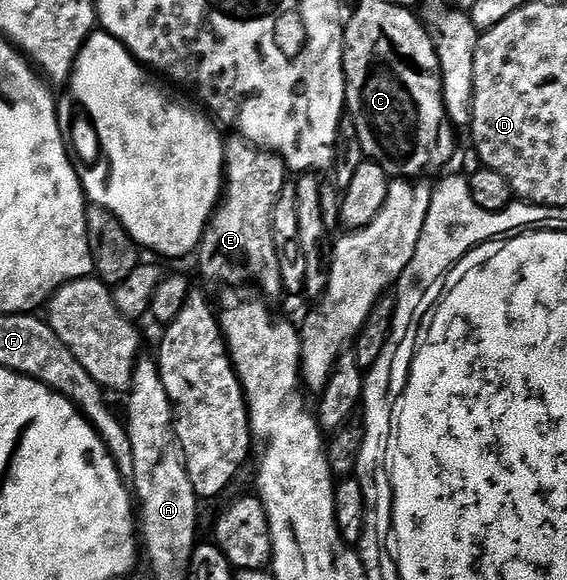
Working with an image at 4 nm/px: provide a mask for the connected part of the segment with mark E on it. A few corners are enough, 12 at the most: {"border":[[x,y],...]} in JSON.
{"border":[[237,135],[196,250],[210,285],[283,296],[272,231],[288,170]]}

